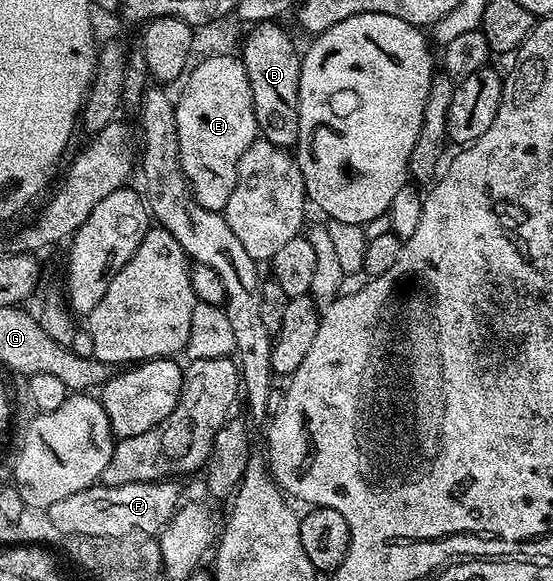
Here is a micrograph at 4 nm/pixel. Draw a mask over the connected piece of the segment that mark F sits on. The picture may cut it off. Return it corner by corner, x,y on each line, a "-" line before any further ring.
175,480
138,482
120,486
96,484
90,486
88,490
73,492
73,496
65,496
65,500
57,500
57,504
48,506
46,511
60,535
80,533
81,536
103,537
129,537
130,534
155,536
166,526
167,521
175,515
181,505
179,484

